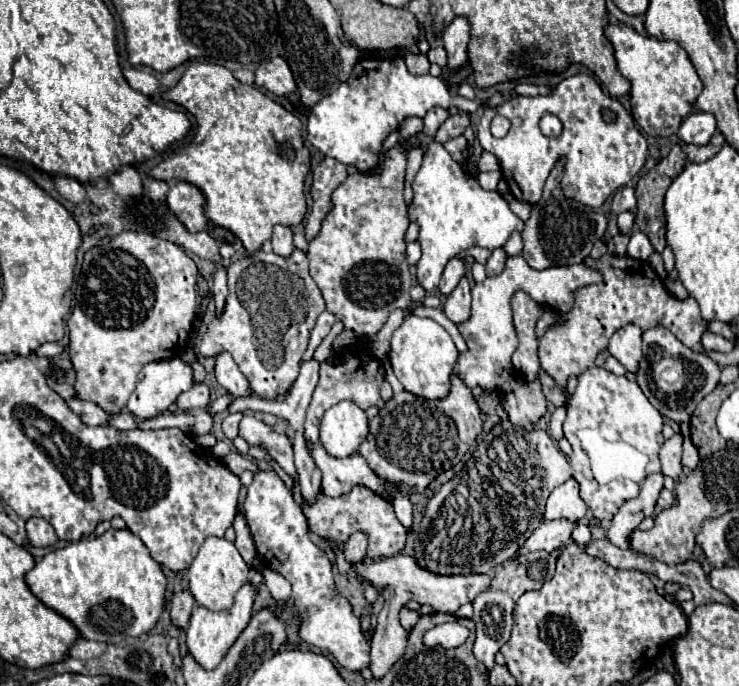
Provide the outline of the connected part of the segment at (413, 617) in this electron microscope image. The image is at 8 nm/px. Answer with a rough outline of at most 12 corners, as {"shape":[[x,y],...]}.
{"shape":[[408,608],[400,610],[400,624],[408,632],[416,626],[420,614]]}

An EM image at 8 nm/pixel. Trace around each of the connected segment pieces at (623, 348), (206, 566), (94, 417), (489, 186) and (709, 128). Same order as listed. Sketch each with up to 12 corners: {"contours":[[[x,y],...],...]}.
{"contours":[[[636,324],[616,330],[608,352],[636,372],[642,358],[642,330]],[[210,536],[186,572],[190,594],[228,610],[248,580],[232,542]],[[68,400],[68,406],[88,426],[106,426],[110,412],[98,404]],[[480,172],[478,184],[484,190],[496,190],[500,172]],[[708,112],[684,118],[678,138],[704,146],[716,132],[716,118]]]}

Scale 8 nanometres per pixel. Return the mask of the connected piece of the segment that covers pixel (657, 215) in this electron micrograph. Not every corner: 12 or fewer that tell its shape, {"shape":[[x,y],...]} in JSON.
{"shape":[[674,150],[636,184],[636,226],[654,250],[666,248],[664,194],[684,170]]}

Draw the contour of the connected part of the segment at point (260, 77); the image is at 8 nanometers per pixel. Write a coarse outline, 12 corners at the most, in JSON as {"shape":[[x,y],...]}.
{"shape":[[281,57],[261,62],[256,86],[276,96],[296,90],[294,76]]}

